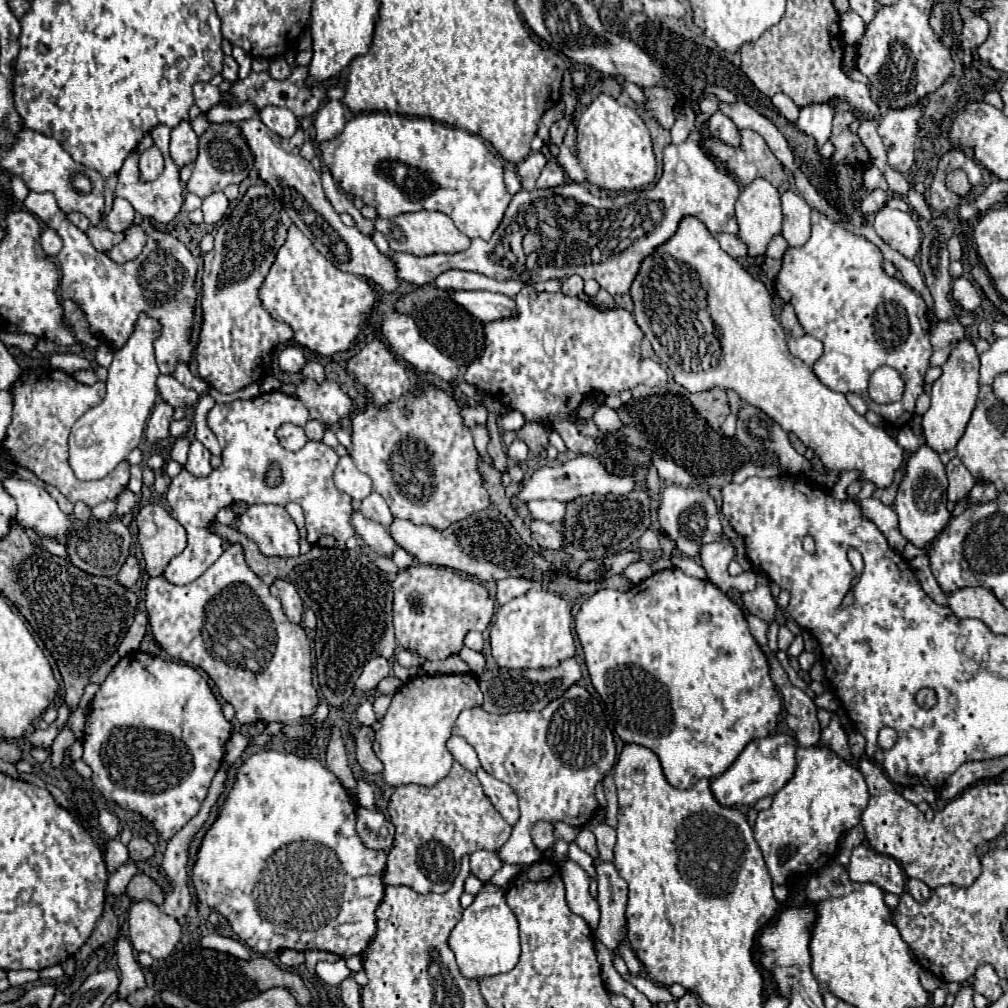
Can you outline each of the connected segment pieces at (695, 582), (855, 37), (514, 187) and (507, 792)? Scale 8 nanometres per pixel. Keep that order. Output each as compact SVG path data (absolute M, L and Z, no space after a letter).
M673 567L673 569L653 573L649 579L641 581L639 585L633 585L629 591L601 589L583 601L581 609L575 615L575 631L577 631L577 637L579 637L583 653L585 653L585 663L587 663L589 675L591 675L591 683L593 683L595 691L603 697L603 701L613 717L617 735L625 743L637 743L637 745L643 745L643 747L649 747L651 751L655 751L661 761L663 773L673 787L691 789L693 781L701 779L701 777L711 779L711 777L723 775L733 765L733 761L739 757L739 753L745 749L745 745L749 741L767 737L777 727L777 717L781 713L781 695L769 677L767 657L761 651L761 647L757 645L757 641L753 639L753 635L749 633L743 611L721 589L717 589L717 585L713 585L707 579L703 581L703 579L689 577L681 569Z
M847 11L841 15L841 33L847 45L855 45L865 33L865 21L855 11Z
M513 169L505 170L504 183L505 187L507 187L507 191L511 193L511 196L514 196L517 191L521 190L520 178Z
M479 769L477 777L485 789L485 795L491 799L493 807L503 815L503 819L509 825L515 825L519 819L519 807L517 807L517 793L503 781L497 781L487 771Z

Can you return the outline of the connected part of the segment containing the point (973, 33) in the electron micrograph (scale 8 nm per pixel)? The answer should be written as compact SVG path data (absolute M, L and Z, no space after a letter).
M973 15L965 19L961 35L959 35L959 47L961 49L975 49L979 47L989 35L989 25L981 15Z

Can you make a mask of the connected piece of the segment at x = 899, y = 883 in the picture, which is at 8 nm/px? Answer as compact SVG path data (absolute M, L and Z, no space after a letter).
M859 845L851 853L849 879L857 883L875 883L883 891L901 895L905 891L905 873L891 857L873 851L867 845Z

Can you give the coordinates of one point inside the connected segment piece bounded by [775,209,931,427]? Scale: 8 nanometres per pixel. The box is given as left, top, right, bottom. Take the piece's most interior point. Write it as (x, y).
(835, 281)

